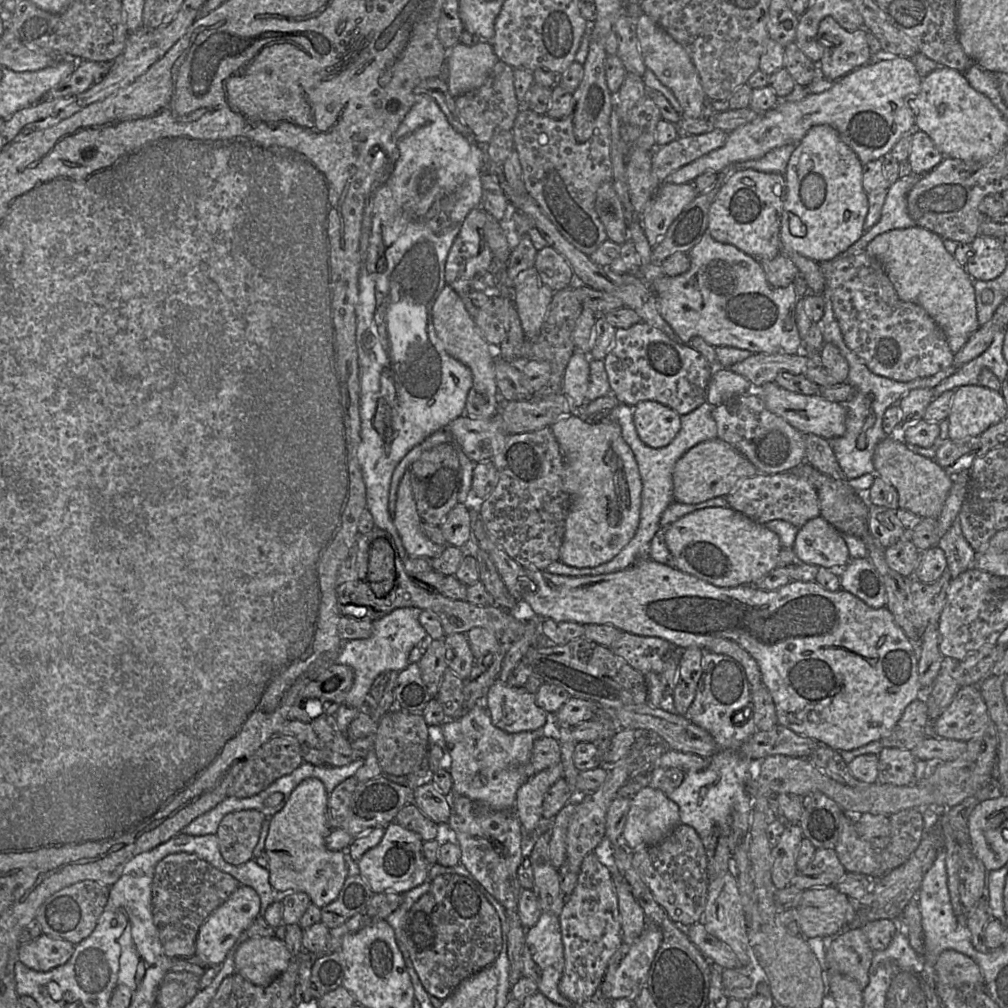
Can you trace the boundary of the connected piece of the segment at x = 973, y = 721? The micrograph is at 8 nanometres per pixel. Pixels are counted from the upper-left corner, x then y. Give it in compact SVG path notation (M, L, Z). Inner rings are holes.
M962 686L946 710L934 721L932 735L969 742L991 724L978 686Z

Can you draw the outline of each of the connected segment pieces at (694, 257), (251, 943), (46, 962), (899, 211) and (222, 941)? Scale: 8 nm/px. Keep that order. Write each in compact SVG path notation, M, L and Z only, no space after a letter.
M706 233L701 241L695 245L689 251L689 257L691 261L690 269L677 277L661 276L653 282L652 292L657 299L657 306L661 317L671 326L677 336L680 338L681 343L688 344L692 338L701 338L708 345L713 348L718 347L728 347L736 348L741 350L749 351L751 354L797 354L802 352L803 340L800 336L796 319L795 319L795 308L796 304L800 299L804 299L806 295L802 298L798 297L796 289L794 288L794 283L789 284L784 288L773 287L767 280L765 272L761 266L758 259L740 251L739 249L725 245L714 240L709 233Z
M275 935L255 936L237 948L235 971L250 983L267 987L287 970L292 958L284 940Z
M40 935L18 948L18 961L27 968L47 972L66 963L74 951L74 945Z
M912 174L899 178L888 188L879 220L840 256L854 256L863 252L874 238L883 233L916 226L907 211L907 193L919 176Z
M240 885L222 905L208 916L199 928L195 939L194 955L208 966L221 965L228 951L259 915L259 911L260 898L257 892L246 885Z

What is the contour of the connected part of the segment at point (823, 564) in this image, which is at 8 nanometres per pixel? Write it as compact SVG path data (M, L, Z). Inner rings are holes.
M822 516L809 520L798 530L793 551L798 559L818 568L846 568L851 561L843 534Z

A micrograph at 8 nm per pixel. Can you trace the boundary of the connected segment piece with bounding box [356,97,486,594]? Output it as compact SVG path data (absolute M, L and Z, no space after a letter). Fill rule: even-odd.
M431 97L418 99L416 104L404 115L400 125L394 132L393 139L387 145L387 152L391 153L391 165L383 161L381 174L389 176L388 181L379 187L373 194L371 201L366 205L360 236L361 270L359 275L359 301L356 305L357 316L357 347L360 369L360 443L358 445L358 460L361 466L363 479L366 487L367 509L371 513L374 524L377 528L388 532L395 543L397 554L402 559L405 569L410 576L417 575L417 583L428 591L435 591L442 594L442 585L445 575L430 571L427 563L431 560L424 558L413 558L408 555L399 532L394 524L394 520L389 511L389 496L392 477L395 469L403 458L416 446L425 441L433 433L447 429L448 426L460 417L466 415L466 406L469 393L473 387L473 377L467 367L453 358L445 349L443 342L437 335L435 329L435 318L438 309L450 293L448 284L448 273L451 264L457 254L466 231L473 221L482 214L483 208L483 173L486 172L486 153L484 148L476 142L468 142L464 137L454 131L448 123L445 115Z

